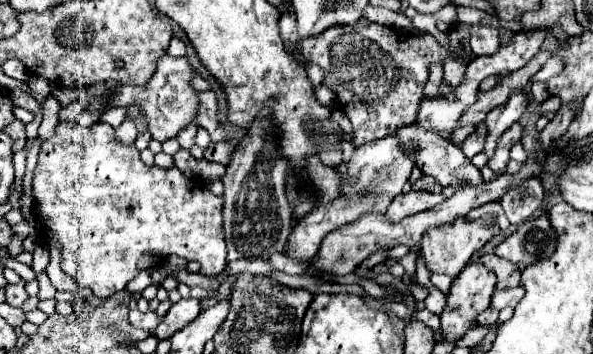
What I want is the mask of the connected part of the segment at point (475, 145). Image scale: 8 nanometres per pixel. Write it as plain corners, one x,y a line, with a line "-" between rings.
478,123
478,125
476,125
476,131
474,131
468,139
464,139
464,141
460,143
462,153
464,153
468,159
472,159
476,153
482,151
482,141
484,141
484,137
486,137
486,125
484,125
484,123

